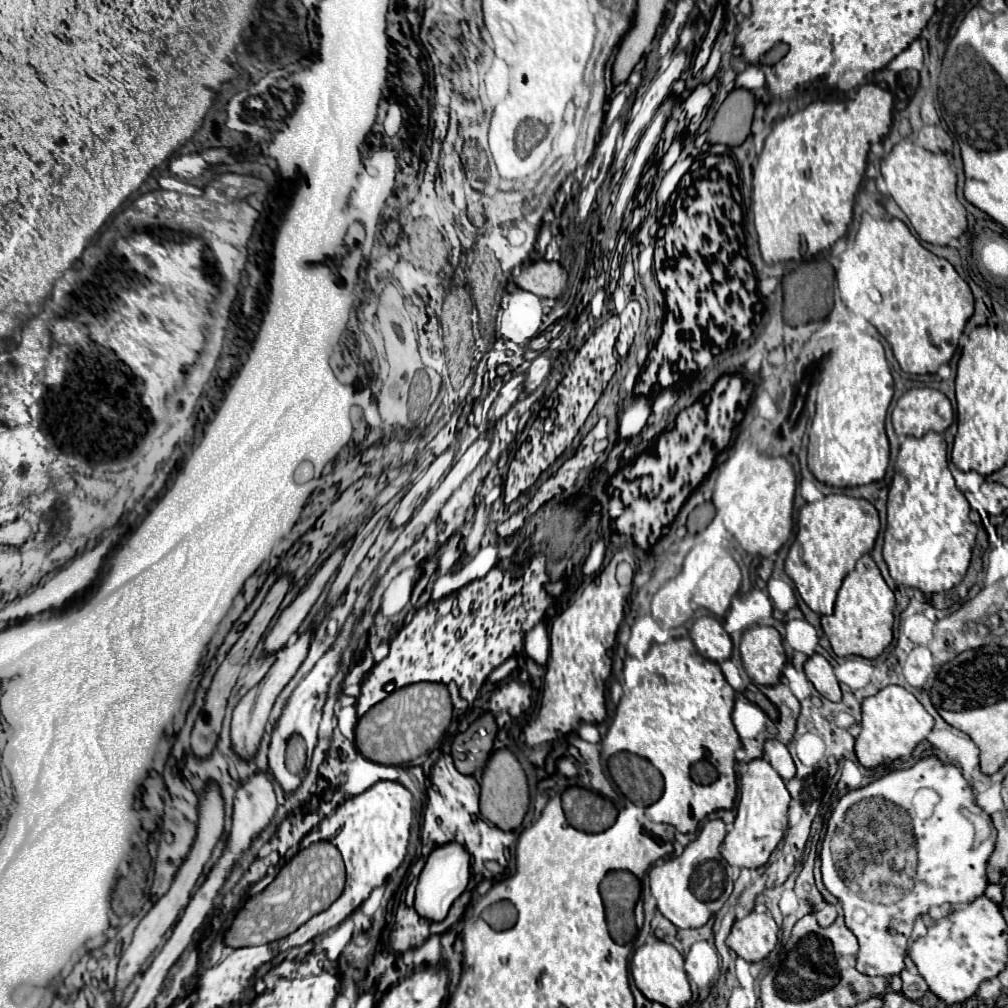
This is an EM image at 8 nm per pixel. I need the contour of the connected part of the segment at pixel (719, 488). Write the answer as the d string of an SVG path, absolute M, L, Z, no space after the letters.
M737 448L721 466L713 490L713 504L723 512L725 528L735 536L739 546L757 556L775 554L791 536L793 528L795 472L783 458L771 458L751 448Z

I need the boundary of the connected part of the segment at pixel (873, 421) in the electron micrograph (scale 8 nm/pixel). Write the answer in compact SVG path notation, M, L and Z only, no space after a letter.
M845 332L845 336L837 336L833 340L833 348L829 348L829 356L825 356L825 368L821 368L821 376L817 376L817 410L809 430L809 446L807 446L807 466L811 474L835 488L847 486L863 486L877 482L885 476L889 464L889 440L885 436L885 416L889 402L893 398L893 378L887 368L885 350L879 340L865 332Z

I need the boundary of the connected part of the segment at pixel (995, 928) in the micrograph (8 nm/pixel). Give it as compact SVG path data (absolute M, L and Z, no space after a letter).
M987 896L955 906L951 914L935 920L929 932L909 946L907 958L917 966L929 990L945 1004L971 998L983 980L995 978L1007 964L1007 924L999 906Z

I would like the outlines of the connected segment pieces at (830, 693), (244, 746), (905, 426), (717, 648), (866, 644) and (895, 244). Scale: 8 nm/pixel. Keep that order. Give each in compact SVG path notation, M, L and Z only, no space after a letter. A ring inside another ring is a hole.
M813 654L805 662L805 674L823 698L827 698L831 702L841 700L841 690L839 690L837 678L833 674L833 666L821 654Z
M303 634L299 636L293 644L285 646L281 652L277 652L277 660L273 664L273 668L269 670L269 674L261 680L259 686L255 686L253 690L249 690L239 706L235 708L233 712L233 720L231 720L231 740L233 740L233 750L243 756L243 758L251 758L255 752L257 752L257 746L261 742L261 736L263 736L263 728L267 724L267 716L275 704L275 698L281 694L281 690L285 688L285 684L295 676L295 672L299 670L301 662L305 660L307 656L307 648L309 648L309 642L311 642L311 634Z
M911 388L895 404L891 414L895 434L923 436L925 432L945 432L953 422L949 398L935 388Z
M703 616L695 620L691 628L691 640L697 646L699 654L707 660L719 664L731 656L731 638L715 618Z
M865 554L857 560L855 568L845 576L841 590L837 594L835 612L830 616L822 616L821 625L837 656L857 654L863 658L877 658L893 640L893 610L895 610L893 592L885 584L873 558Z
M863 214L853 246L837 268L839 294L841 286L845 290L843 300L853 302L855 284L869 284L869 290L865 288L865 292L861 292L857 304L863 308L863 316L889 342L903 372L933 374L941 364L951 360L959 336L973 314L971 290L955 268L945 258L925 250L901 220L883 220ZM843 268L853 270L849 278L847 274L843 276Z

